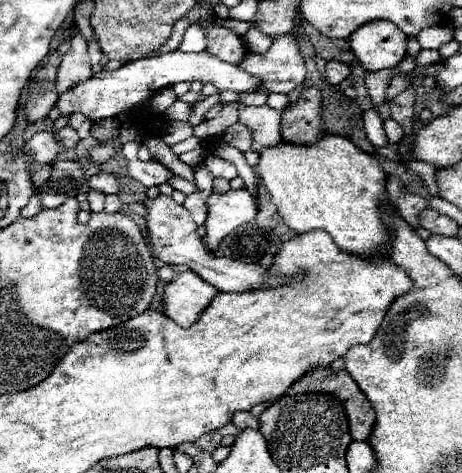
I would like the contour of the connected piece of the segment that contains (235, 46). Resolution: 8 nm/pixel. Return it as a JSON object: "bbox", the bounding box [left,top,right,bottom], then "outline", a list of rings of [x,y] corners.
{"bbox":[201,22,247,64],"outline":[[[203,22],[201,24],[207,28],[207,52],[211,52],[213,56],[237,64],[247,50],[243,48],[243,40],[239,40],[237,34],[233,34],[227,28],[219,28],[213,22]]]}

